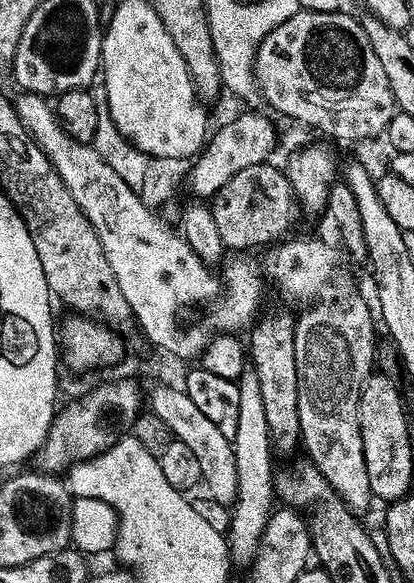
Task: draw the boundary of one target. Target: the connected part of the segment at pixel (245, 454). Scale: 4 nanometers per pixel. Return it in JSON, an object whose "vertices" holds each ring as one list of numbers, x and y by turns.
{"vertices":[[246,362,243,366,241,376,237,379,239,391,239,411,235,418,234,437,232,445,235,452,236,476,237,476,237,494,232,503,232,518,229,528,226,528,228,554,233,563,249,563,254,555,257,554,258,545,262,540,264,528,267,526,267,520,274,510,274,471,272,472,272,454,274,448,270,444,270,433,267,428,267,421,264,415,264,404,261,399,260,380,256,374,254,366]]}

